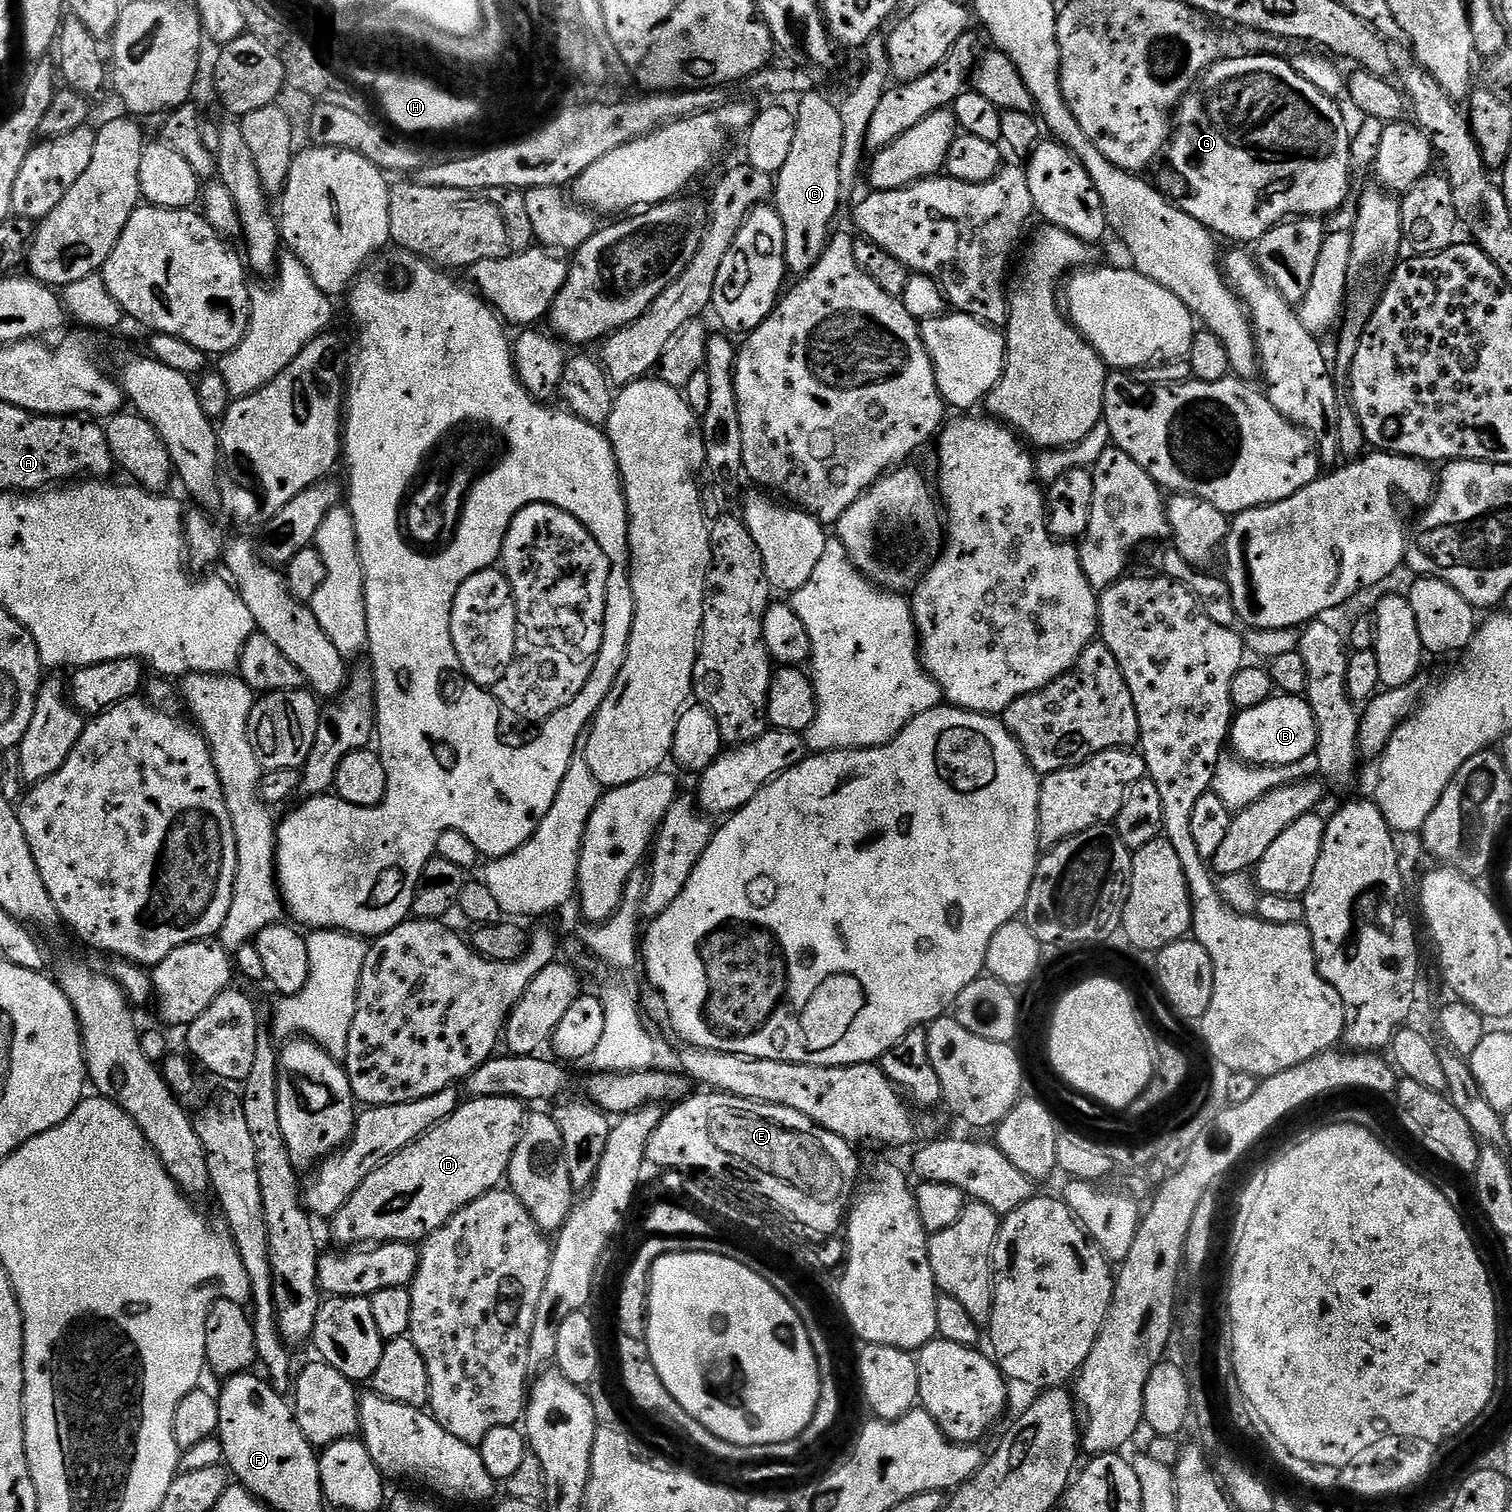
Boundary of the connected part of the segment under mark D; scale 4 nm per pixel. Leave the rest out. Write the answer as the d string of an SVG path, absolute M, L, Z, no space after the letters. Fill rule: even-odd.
M491 1096L490 1098L468 1098L461 1103L460 1107L454 1110L454 1114L450 1114L450 1118L446 1118L438 1126L434 1126L425 1132L424 1135L412 1143L407 1144L397 1156L391 1156L383 1164L379 1164L362 1182L362 1186L358 1186L358 1190L354 1190L354 1194L345 1202L336 1215L331 1217L332 1236L340 1244L352 1244L348 1246L377 1246L387 1244L389 1241L397 1240L403 1244L409 1242L423 1242L427 1236L433 1236L435 1232L442 1226L446 1226L446 1222L450 1222L450 1218L454 1214L458 1214L458 1210L462 1210L470 1202L474 1202L478 1198L482 1198L482 1194L499 1189L505 1183L508 1167L510 1166L510 1158L514 1154L514 1150L520 1141L520 1130L524 1126L526 1119L525 1105L521 1101L516 1100L513 1096Z

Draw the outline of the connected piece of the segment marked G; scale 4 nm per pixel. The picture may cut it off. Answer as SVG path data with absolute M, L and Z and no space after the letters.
M1239 54L1233 60L1221 58L1200 77L1180 102L1174 113L1174 131L1166 149L1168 168L1172 171L1172 181L1167 191L1171 199L1186 214L1198 218L1202 226L1206 226L1217 237L1225 236L1228 240L1261 240L1276 224L1282 224L1289 218L1324 218L1327 212L1336 212L1344 204L1348 196L1348 155L1352 152L1352 140L1348 137L1348 124L1340 113L1335 99L1328 97L1316 89L1292 69L1291 63L1280 56L1261 56L1259 54Z

